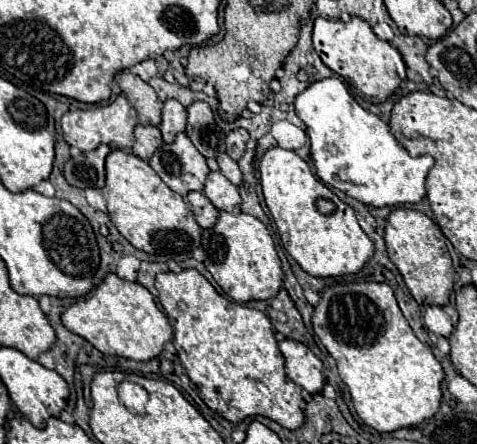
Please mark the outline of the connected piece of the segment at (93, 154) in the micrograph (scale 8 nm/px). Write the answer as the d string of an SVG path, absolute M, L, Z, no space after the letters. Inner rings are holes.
M101 145L95 151L79 151L71 149L71 157L65 163L63 175L65 179L79 189L95 187L101 189L105 185L105 157L111 153L109 145Z

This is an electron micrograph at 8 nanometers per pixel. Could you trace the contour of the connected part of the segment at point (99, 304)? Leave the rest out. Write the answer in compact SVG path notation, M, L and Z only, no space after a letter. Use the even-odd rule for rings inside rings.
M109 273L93 295L75 301L63 315L63 325L87 339L103 355L127 357L133 361L149 361L163 351L163 345L171 341L173 327L165 313L155 305L153 295L139 283L125 281L115 273Z

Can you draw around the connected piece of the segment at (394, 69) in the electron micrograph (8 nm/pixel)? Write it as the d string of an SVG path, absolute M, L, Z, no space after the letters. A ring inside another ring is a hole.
M317 17L313 29L313 47L329 69L349 81L357 93L371 103L387 101L387 97L407 79L407 67L401 53L391 43L377 39L373 29L361 17L351 17L349 21Z

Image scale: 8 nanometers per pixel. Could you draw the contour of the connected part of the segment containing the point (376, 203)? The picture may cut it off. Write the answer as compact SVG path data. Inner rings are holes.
M327 77L311 83L303 93L295 97L295 113L307 125L307 135L311 141L311 159L319 179L325 185L331 185L369 207L385 207L385 205L393 207L401 203L419 203L425 197L425 177L427 177L427 171L433 167L433 157L427 153L419 157L411 157L407 149L399 145L391 135L389 123L381 121L371 111L363 109L349 95L341 79Z

